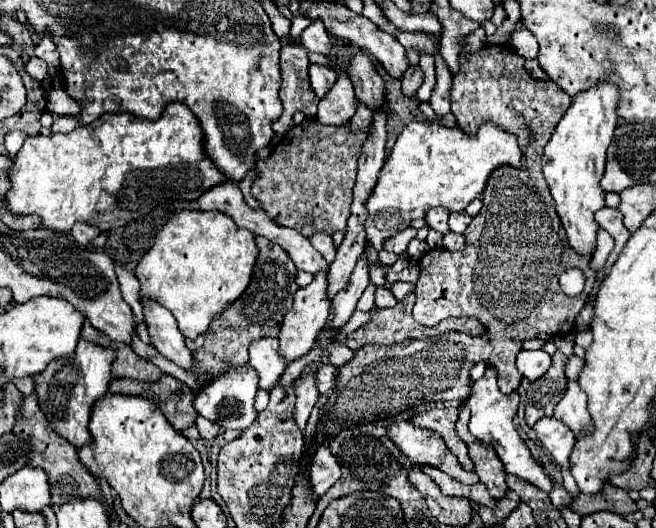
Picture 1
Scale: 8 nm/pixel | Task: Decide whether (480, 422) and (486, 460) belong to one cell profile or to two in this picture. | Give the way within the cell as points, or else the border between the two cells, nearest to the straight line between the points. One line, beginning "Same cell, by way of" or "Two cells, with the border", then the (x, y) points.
Two cells, with the border (464, 403), (470, 408), (469, 432), (479, 442), (490, 444), (490, 447), (494, 448), (508, 475)

